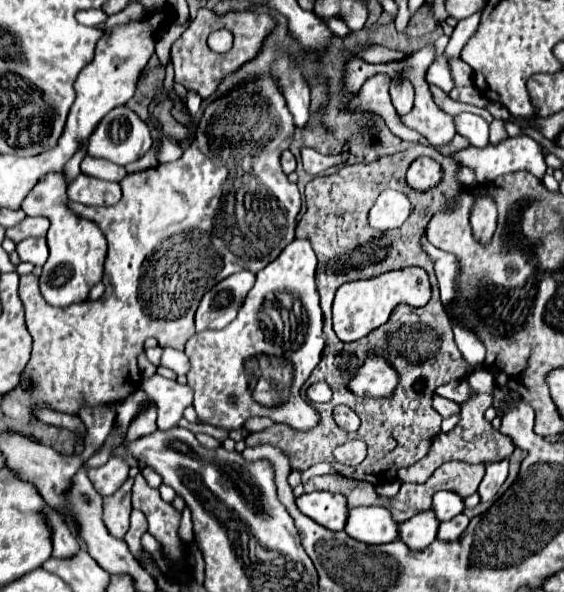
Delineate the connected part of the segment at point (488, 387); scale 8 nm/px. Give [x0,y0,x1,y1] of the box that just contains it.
[398,368,514,482]

